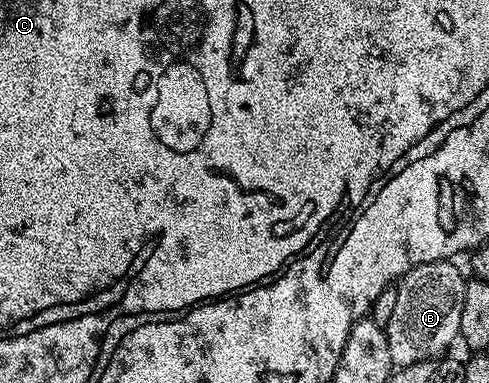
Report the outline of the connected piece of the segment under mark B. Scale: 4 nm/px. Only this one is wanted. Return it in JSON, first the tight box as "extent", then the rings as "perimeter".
{"extent":[383,260,467,367],"perimeter":[[[453,260],[427,262],[415,266],[396,281],[395,310],[383,325],[387,350],[391,350],[391,362],[396,367],[411,366],[411,362],[437,360],[448,353],[445,351],[453,343],[458,343],[467,276],[455,265]]]}

